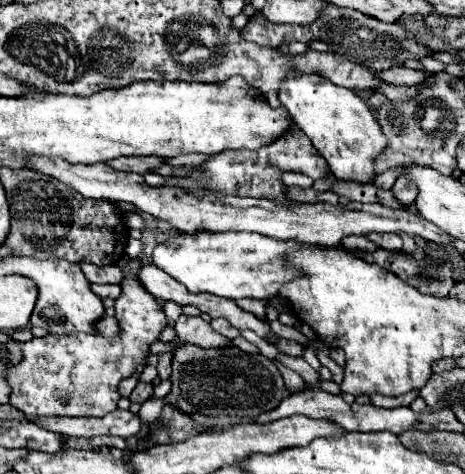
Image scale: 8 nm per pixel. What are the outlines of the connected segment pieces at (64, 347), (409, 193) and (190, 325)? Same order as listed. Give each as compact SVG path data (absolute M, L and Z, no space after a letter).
M125 274L121 282L121 296L115 300L115 316L121 324L121 334L115 338L73 334L73 336L43 336L29 342L7 342L9 352L9 372L5 374L11 386L11 406L21 410L25 416L105 416L117 408L119 392L117 384L129 378L135 368L143 362L149 352L149 344L157 340L161 330L167 326L167 318L155 296L145 292L137 274Z
M399 176L391 190L397 196L397 200L401 204L405 204L405 206L411 206L415 202L415 198L417 198L417 186L407 176Z
M181 314L175 322L177 336L187 344L197 344L201 348L221 348L227 346L227 338L223 338L219 332L213 332L213 328L203 318L193 318Z

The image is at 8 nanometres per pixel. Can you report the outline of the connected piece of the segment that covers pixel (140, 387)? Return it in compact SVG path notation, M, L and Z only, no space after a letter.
M137 384L137 388L135 388L135 398L129 398L131 402L139 402L139 404L143 404L147 398L151 398L153 396L153 384Z

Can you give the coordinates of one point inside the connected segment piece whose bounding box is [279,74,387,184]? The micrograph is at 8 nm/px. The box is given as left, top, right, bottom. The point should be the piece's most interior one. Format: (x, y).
(343, 128)

